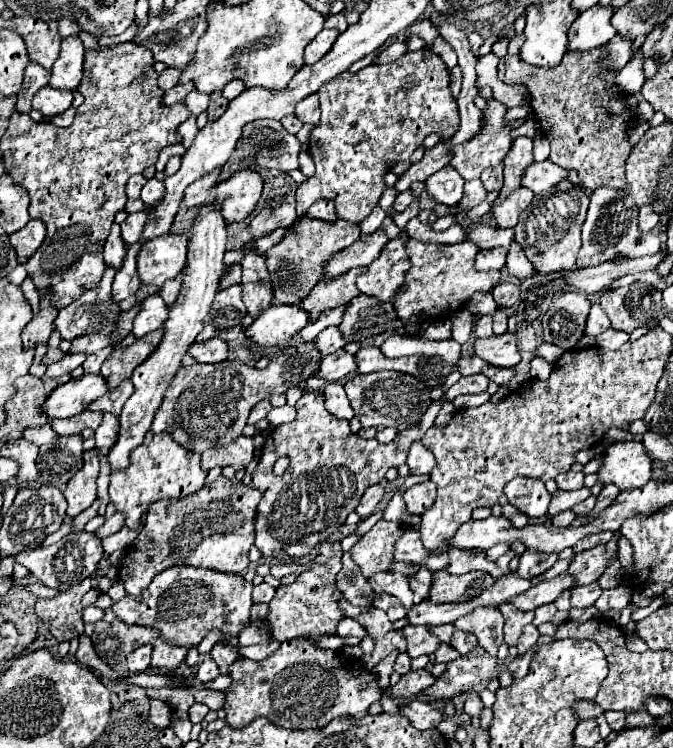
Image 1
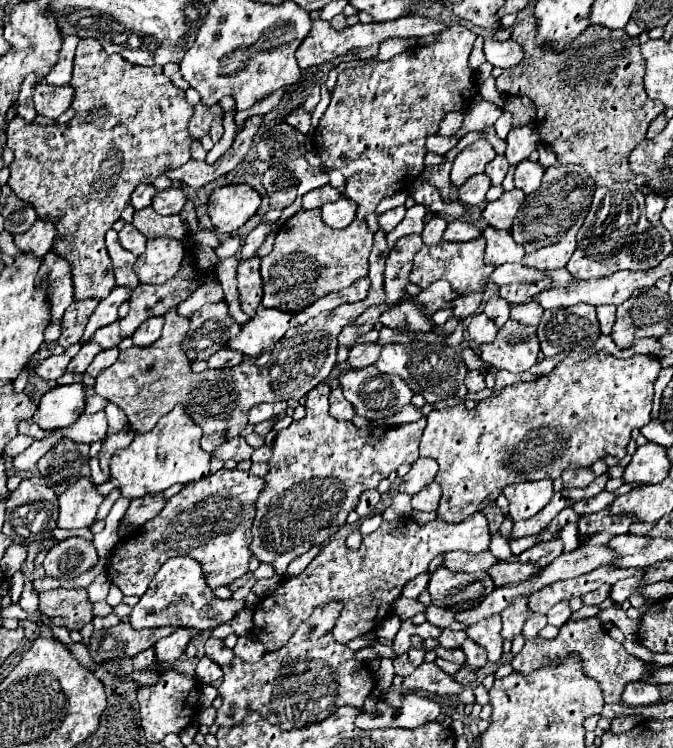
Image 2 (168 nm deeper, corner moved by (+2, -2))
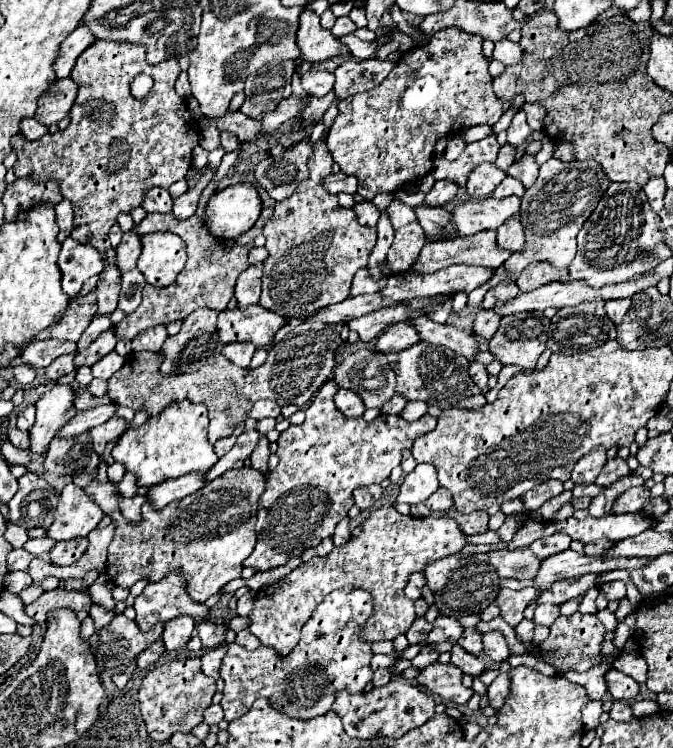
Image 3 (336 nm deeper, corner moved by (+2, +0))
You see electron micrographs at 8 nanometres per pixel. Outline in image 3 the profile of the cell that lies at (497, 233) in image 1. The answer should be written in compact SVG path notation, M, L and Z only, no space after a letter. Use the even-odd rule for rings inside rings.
M421 202L419 206L415 206L415 214L417 222L431 240L441 240L453 230L451 212L447 212L441 206L427 206L425 202Z

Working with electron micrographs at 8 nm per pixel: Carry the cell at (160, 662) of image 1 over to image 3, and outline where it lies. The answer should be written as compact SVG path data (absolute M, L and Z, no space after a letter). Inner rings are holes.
M179 616L175 620L169 620L163 632L165 650L171 652L171 650L177 650L179 646L185 646L191 640L193 630L195 630L195 620L191 616Z

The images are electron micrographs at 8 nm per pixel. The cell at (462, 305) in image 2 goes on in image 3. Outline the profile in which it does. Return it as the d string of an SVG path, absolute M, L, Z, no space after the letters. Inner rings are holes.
M551 158L541 166L537 182L521 198L521 222L525 226L525 246L521 252L513 252L505 262L509 272L507 280L515 280L521 270L531 262L551 262L557 268L567 268L577 250L577 234L585 220L591 216L605 188L611 184L603 168L593 160L585 162L561 162Z

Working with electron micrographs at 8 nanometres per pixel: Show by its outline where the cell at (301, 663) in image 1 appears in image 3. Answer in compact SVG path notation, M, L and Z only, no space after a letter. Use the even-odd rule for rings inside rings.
M345 586L345 588L333 590L317 606L315 614L309 618L309 622L301 630L299 644L293 648L293 652L289 656L279 656L269 646L259 646L257 650L249 652L235 642L229 644L229 650L221 662L221 678L225 682L221 708L225 712L225 720L231 722L231 720L241 718L257 698L267 698L275 710L279 710L287 716L293 716L297 720L311 720L311 718L323 716L331 710L337 690L347 688L351 694L363 692L365 684L373 678L373 670L371 670L373 652L371 652L371 642L363 640L359 634L365 628L367 618L371 614L373 614L371 594L367 594L367 590L361 590L361 588Z

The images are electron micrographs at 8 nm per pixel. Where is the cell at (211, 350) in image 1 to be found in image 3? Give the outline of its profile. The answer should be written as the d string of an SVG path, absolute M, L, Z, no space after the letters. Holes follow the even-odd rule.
M237 342L237 344L227 344L223 346L223 354L237 366L247 368L251 364L251 358L255 354L257 346L251 346L251 342Z

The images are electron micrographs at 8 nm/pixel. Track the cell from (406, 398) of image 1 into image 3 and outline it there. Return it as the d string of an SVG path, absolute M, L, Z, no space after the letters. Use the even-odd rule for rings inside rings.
M361 346L349 354L335 370L333 380L339 388L353 390L367 408L381 408L395 394L395 372L385 354Z

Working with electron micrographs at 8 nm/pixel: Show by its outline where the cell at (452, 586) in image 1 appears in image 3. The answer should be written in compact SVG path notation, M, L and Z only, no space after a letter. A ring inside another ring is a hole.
M453 554L443 560L435 560L427 564L423 570L427 586L435 594L435 606L441 614L461 618L465 614L477 614L485 610L491 602L495 602L499 594L499 576L495 568L487 562L485 554Z

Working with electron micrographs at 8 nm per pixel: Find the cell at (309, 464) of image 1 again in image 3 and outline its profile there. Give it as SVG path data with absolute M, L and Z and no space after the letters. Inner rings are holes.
M329 380L323 384L319 394L313 398L311 406L307 408L307 418L301 426L289 426L285 432L281 432L277 440L277 456L279 466L269 474L267 488L263 496L259 498L259 510L257 510L257 546L251 552L251 556L243 562L243 566L255 568L259 572L271 570L273 566L283 566L289 560L287 552L281 550L293 550L297 556L303 554L303 550L317 546L323 538L331 538L335 532L335 526L347 516L349 508L353 506L353 490L359 486L371 486L379 484L385 478L389 478L391 470L401 464L403 450L409 450L415 442L415 438L431 432L437 426L437 418L425 414L421 420L407 422L401 416L393 414L381 414L373 422L365 422L363 418L347 418L339 414L335 408L333 396L337 394L339 386Z

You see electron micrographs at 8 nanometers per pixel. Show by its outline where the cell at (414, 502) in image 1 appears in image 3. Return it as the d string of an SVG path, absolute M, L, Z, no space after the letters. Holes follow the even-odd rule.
M439 488L431 498L427 498L425 500L425 506L429 508L429 510L433 510L433 512L445 512L445 510L449 510L451 506L453 506L453 498L451 498L451 492L447 490L447 488Z

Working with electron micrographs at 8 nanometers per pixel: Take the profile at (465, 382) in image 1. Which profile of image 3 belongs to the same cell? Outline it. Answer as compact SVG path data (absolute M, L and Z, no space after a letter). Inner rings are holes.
M473 362L471 368L469 368L469 374L471 374L473 382L475 382L483 392L487 392L487 378L489 378L489 374L487 374L487 370L485 370L485 364Z

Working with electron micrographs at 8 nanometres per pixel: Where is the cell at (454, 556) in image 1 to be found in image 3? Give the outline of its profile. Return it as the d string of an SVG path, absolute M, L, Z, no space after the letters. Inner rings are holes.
M565 550L551 558L545 558L535 582L547 590L557 580L575 580L585 574L601 574L607 570L633 570L647 566L651 558L591 558L583 552Z

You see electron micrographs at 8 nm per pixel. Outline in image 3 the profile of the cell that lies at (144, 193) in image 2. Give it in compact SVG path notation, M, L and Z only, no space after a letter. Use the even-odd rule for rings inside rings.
M151 188L143 200L143 208L147 212L171 212L171 194L169 190L161 190L161 188Z

